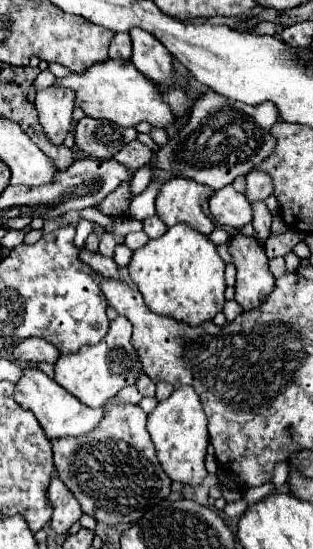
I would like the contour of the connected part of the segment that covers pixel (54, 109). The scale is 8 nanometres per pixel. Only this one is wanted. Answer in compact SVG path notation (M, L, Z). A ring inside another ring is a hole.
M50 86L38 92L36 110L48 140L56 146L62 146L72 122L74 94L70 94L70 90L60 90L58 86Z

